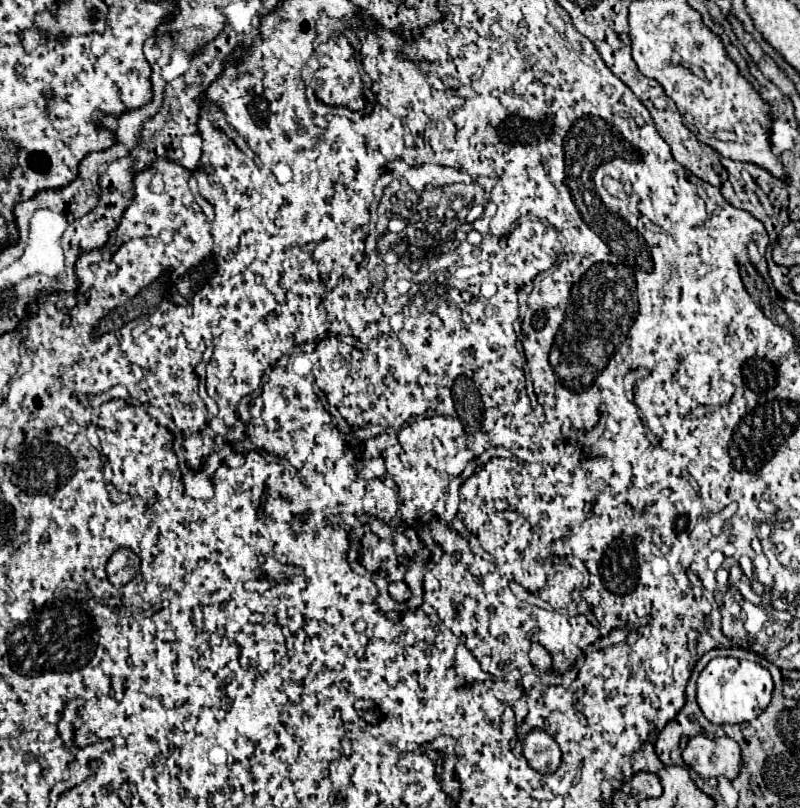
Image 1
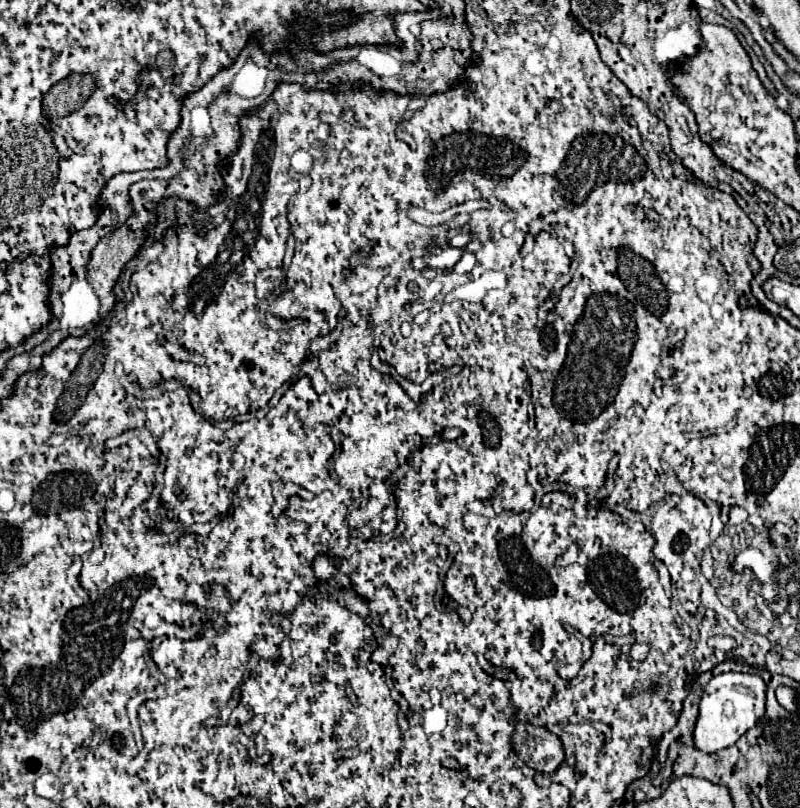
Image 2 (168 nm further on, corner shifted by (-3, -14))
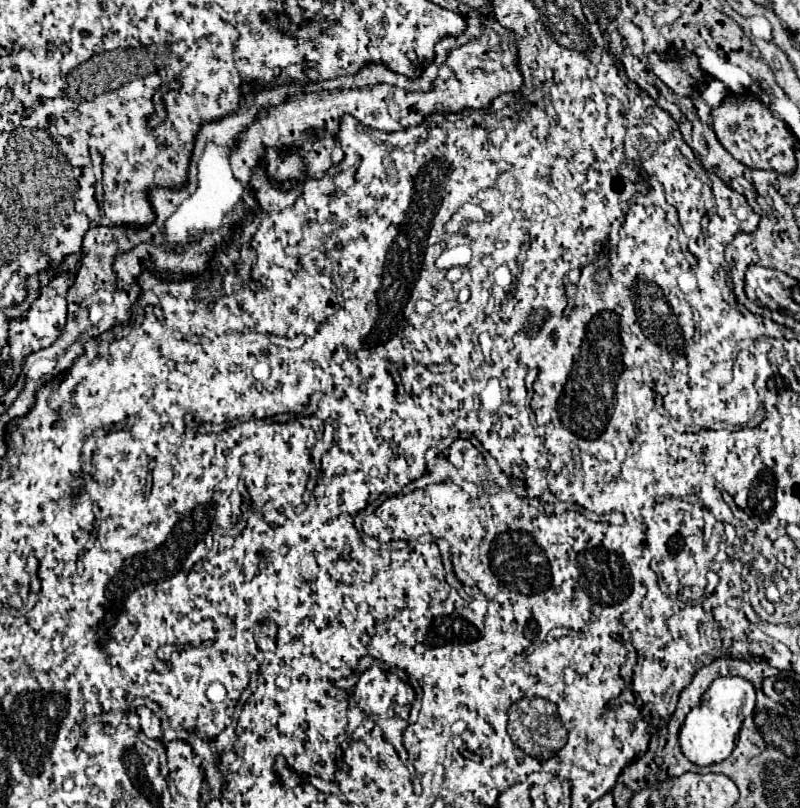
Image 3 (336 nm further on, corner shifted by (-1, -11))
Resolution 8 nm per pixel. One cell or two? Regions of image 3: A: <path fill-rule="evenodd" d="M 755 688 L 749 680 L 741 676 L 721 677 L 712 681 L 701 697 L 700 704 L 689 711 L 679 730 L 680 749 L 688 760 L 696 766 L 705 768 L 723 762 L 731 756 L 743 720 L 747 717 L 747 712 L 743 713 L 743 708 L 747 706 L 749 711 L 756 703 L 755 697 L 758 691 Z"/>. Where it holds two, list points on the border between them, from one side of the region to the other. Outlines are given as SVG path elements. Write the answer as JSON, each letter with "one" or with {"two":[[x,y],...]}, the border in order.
{"A":"one"}

